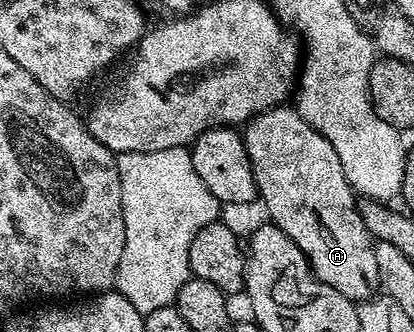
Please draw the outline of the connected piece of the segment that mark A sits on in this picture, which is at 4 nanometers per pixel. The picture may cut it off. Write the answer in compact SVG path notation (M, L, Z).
M288 104L258 113L244 126L243 136L248 158L251 159L252 174L255 175L257 195L260 204L265 204L269 212L268 220L277 225L279 231L283 231L283 235L287 235L287 239L299 247L299 251L305 253L313 276L335 287L335 291L349 301L368 301L378 292L381 284L379 263L375 263L375 242L361 218L358 198L346 181L346 173L335 147L323 135L319 135L296 108Z

